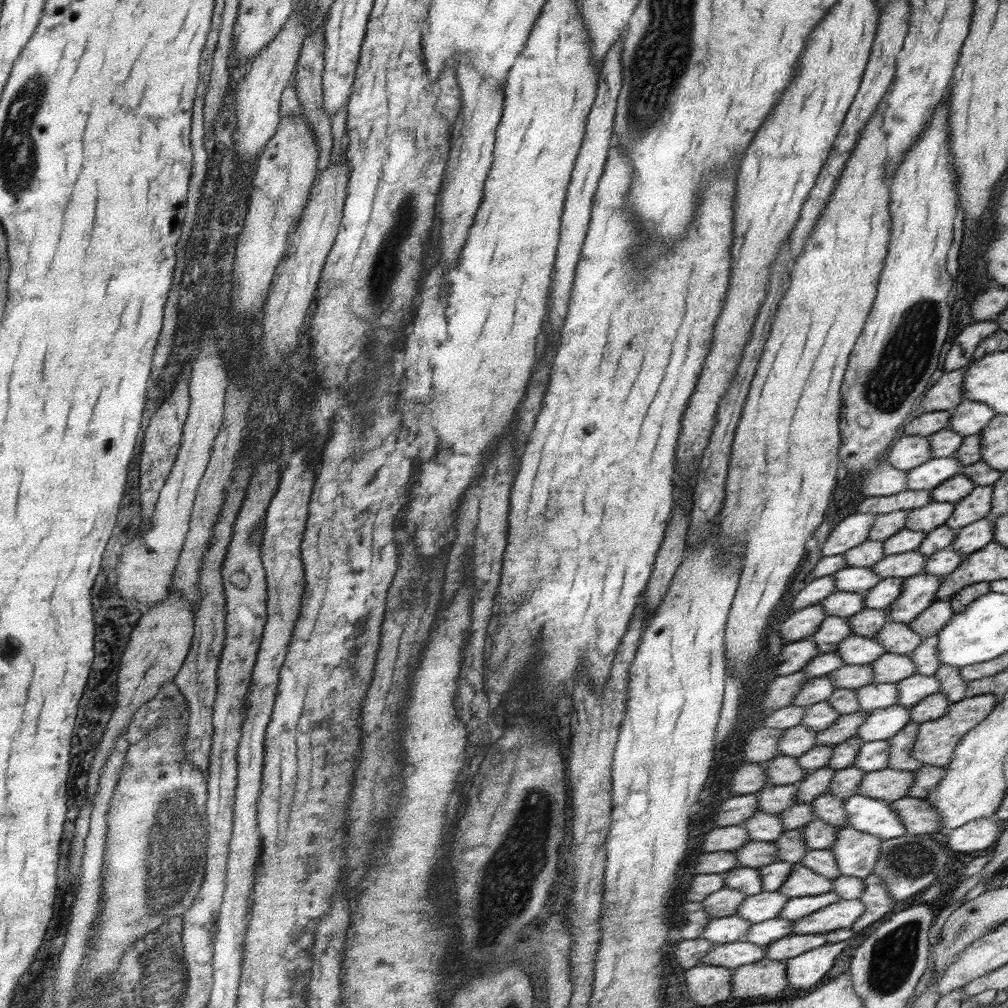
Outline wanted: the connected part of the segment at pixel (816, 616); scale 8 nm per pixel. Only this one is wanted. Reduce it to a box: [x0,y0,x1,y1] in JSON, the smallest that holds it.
[780,603,827,643]

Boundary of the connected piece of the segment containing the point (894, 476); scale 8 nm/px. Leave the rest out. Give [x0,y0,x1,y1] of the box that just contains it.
[860,460,908,497]

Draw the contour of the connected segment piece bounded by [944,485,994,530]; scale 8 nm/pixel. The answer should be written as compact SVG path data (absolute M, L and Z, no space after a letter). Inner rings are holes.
M994 485L974 487L968 496L964 496L960 502L954 503L956 508L944 525L956 530L988 516L990 508L992 508L992 492L994 492Z

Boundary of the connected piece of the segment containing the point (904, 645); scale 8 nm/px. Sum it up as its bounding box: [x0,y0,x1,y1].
[875,622,923,655]

